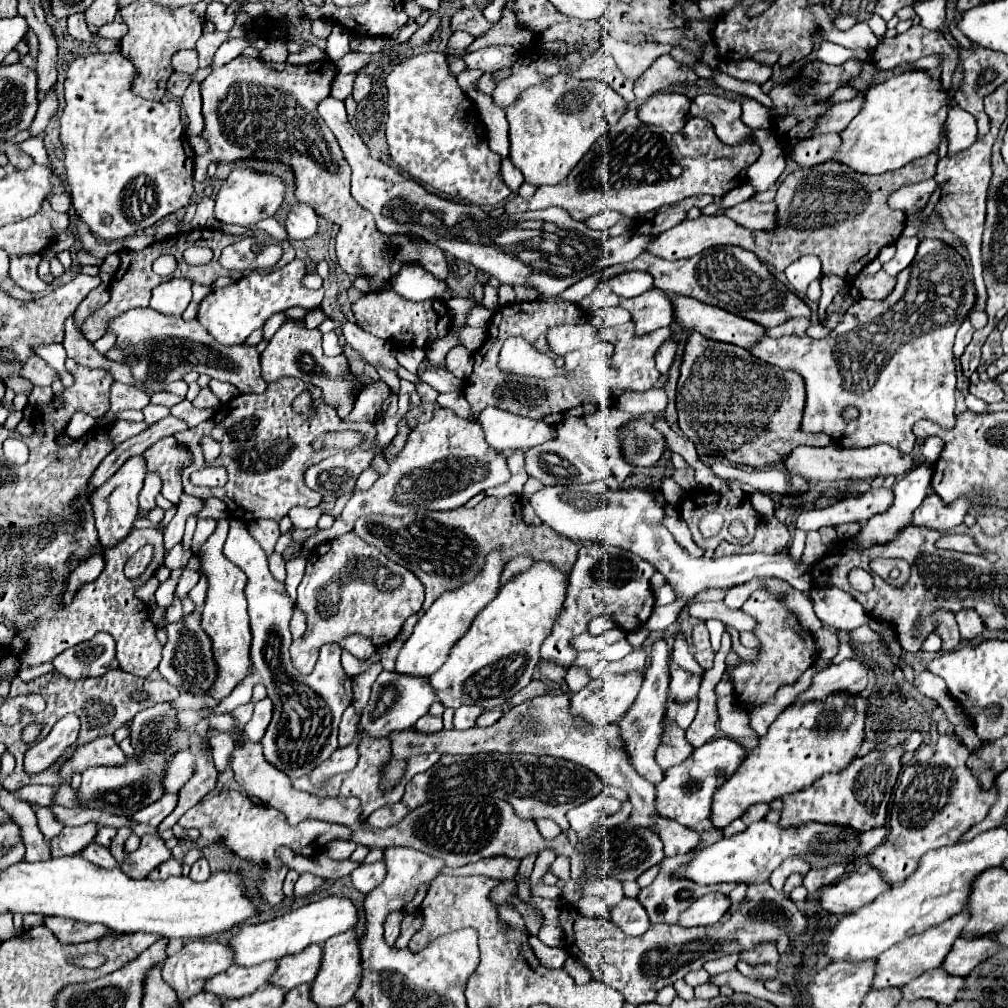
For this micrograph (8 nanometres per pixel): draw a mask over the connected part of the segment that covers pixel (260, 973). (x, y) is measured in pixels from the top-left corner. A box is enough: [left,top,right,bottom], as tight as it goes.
[203,961,275,999]

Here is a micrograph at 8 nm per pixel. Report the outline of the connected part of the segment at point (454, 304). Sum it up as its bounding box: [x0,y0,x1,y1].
[447,297,475,327]

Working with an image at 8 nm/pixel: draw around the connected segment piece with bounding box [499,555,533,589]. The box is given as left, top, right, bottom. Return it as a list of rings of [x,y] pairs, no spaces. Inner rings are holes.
[[[518,556],[509,561],[502,572],[501,580],[499,583],[499,589],[505,585],[505,581],[509,579],[509,577],[513,577],[515,573],[521,573],[521,571],[525,571],[529,569],[533,564],[533,560],[530,557],[526,556]]]

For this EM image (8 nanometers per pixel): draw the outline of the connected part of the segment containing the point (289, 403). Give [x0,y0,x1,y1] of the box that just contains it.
[173,377,375,521]

